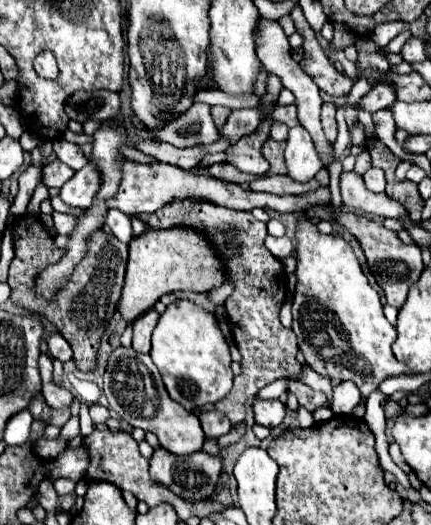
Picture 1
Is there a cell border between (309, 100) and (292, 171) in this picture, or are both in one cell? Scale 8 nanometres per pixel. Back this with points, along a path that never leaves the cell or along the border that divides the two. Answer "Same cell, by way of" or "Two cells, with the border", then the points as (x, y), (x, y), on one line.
Two cells, with the border (300, 124), (309, 132), (309, 135), (311, 135), (312, 140), (315, 144), (315, 149), (317, 150), (319, 157), (322, 159), (324, 166)

